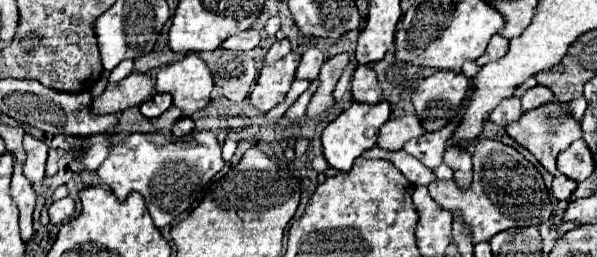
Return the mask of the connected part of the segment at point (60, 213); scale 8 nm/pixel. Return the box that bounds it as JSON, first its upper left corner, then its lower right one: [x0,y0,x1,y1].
[48,196,74,224]

